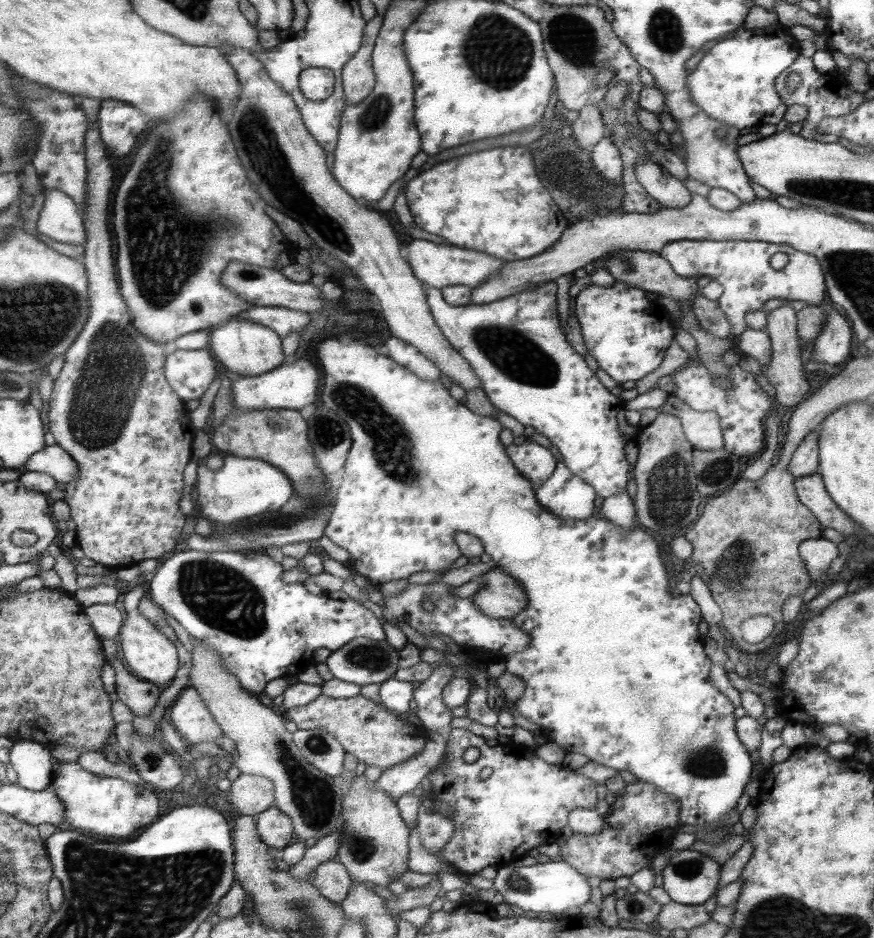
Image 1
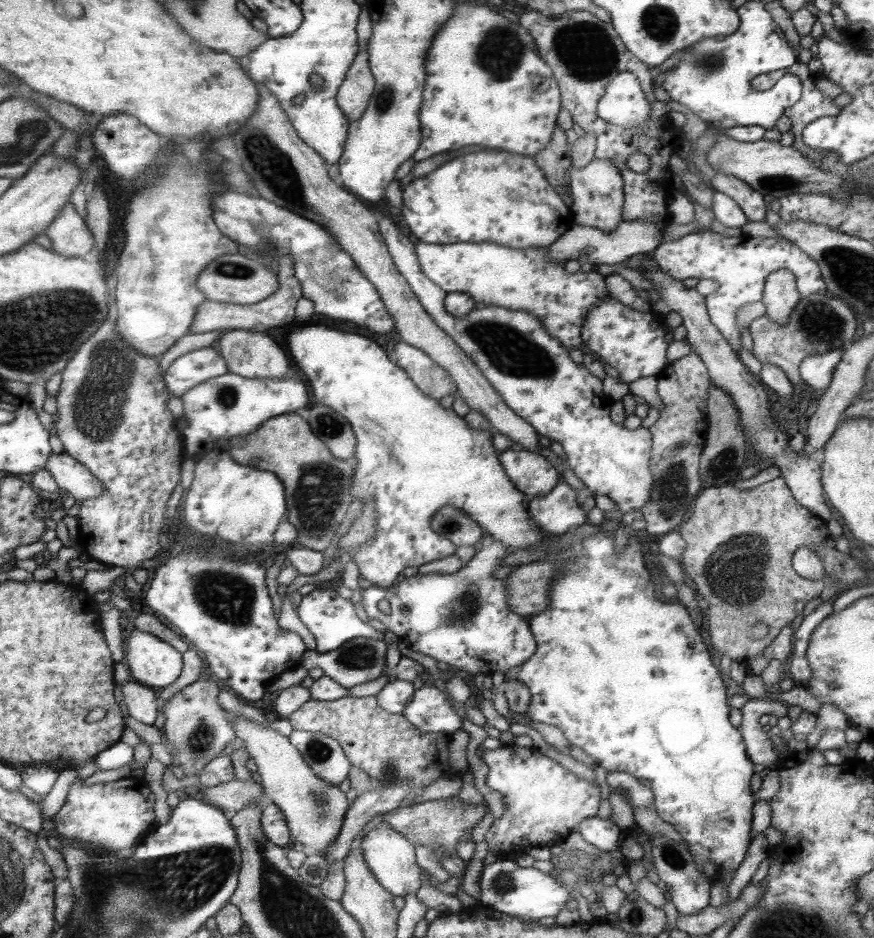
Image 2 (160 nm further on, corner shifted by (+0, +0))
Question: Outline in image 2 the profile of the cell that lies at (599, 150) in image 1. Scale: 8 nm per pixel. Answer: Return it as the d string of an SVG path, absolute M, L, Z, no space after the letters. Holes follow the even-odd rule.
M594 158L583 168L570 166L566 170L566 174L569 186L568 193L573 199L573 204L570 206L570 212L573 214L571 220L579 226L590 226L591 228L602 229L603 232L613 232L622 221L621 213L623 204L622 180L613 163L606 158Z

